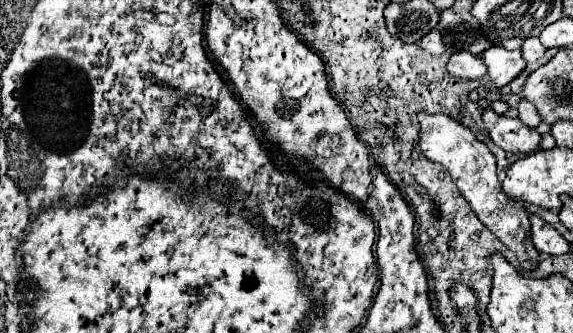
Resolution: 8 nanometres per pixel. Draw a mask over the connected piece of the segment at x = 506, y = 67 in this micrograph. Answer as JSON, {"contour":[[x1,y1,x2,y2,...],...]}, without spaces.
{"contour":[[493,45,487,51,483,51,481,59,487,65,489,79,495,83,495,87,505,87,525,67,525,59,521,57,519,49,509,51,501,45]]}

